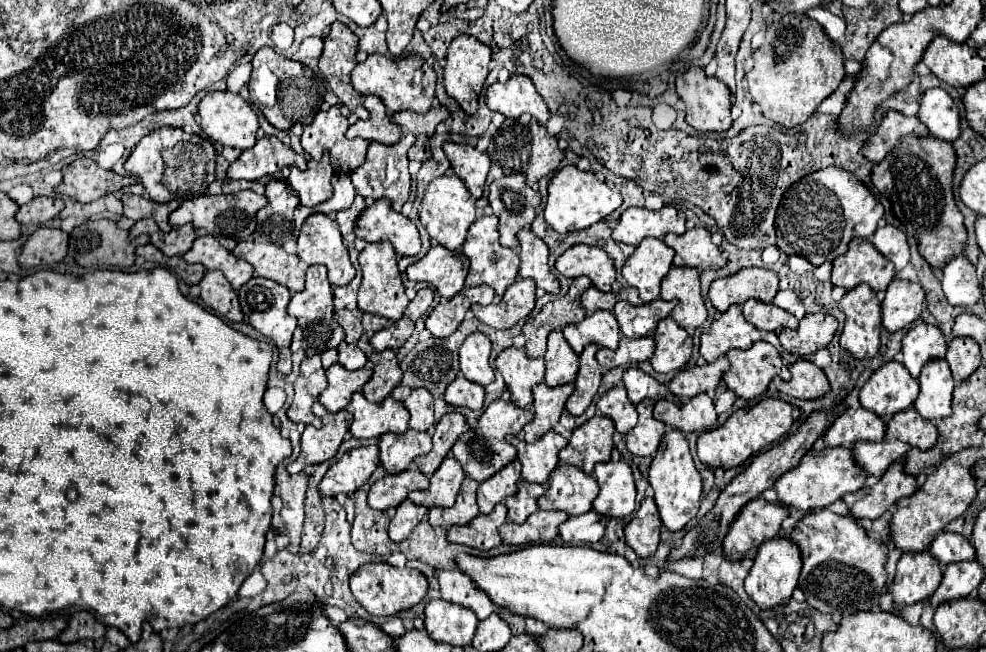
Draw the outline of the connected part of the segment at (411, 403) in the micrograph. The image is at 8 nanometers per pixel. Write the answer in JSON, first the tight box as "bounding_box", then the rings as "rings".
{"bounding_box":[404,389,434,431],"rings":[[[414,389],[404,401],[404,407],[410,411],[410,429],[428,431],[434,425],[432,395],[428,389]]]}

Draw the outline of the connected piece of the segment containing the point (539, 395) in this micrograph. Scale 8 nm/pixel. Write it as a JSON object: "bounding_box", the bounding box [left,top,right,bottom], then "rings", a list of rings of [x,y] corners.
{"bounding_box":[522,383,574,443],"rings":[[[540,383],[532,389],[534,393],[534,419],[532,423],[528,423],[522,431],[524,431],[524,439],[526,443],[534,443],[536,439],[540,439],[544,433],[548,433],[552,429],[552,425],[560,419],[564,403],[568,399],[568,395],[572,395],[574,385],[566,383],[562,387],[548,387],[546,383]]]}

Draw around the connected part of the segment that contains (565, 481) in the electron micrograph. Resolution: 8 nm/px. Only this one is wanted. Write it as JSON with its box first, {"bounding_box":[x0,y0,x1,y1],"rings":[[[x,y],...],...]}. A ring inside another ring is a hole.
{"bounding_box":[536,465,598,515],"rings":[[[558,465],[550,473],[546,493],[538,497],[536,503],[540,509],[562,509],[568,515],[582,515],[592,509],[592,501],[596,499],[596,495],[598,495],[598,481],[592,475],[586,475],[584,471],[572,465]]]}

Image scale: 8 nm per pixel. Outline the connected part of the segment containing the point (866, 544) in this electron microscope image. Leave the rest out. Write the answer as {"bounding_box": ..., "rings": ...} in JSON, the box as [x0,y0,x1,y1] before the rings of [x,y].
{"bounding_box":[790,509,888,617],"rings":[[[822,509],[816,513],[808,513],[800,525],[790,533],[790,539],[798,543],[802,551],[802,573],[798,587],[806,595],[806,603],[820,613],[840,613],[842,617],[858,613],[858,611],[880,611],[880,597],[888,591],[888,547],[876,539],[872,539],[866,529],[854,517],[840,517],[834,515],[830,509]]]}

